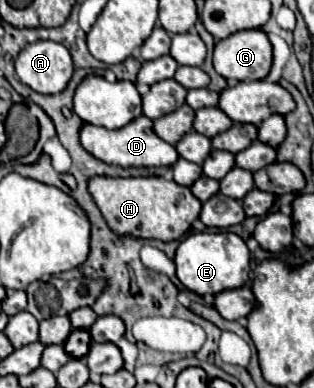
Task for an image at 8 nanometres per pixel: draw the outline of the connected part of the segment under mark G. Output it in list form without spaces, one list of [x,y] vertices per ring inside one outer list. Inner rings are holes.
[[[261,29],[237,31],[215,45],[213,67],[225,79],[265,79],[271,69],[271,43]]]

